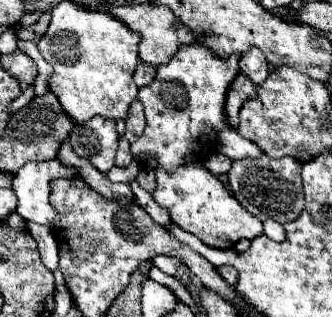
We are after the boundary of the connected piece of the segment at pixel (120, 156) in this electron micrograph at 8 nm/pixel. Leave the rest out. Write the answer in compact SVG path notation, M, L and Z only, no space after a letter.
M121 137L121 139L119 139L119 151L117 151L115 165L127 167L131 161L133 161L133 155L131 155L131 151L129 151L129 141L127 141L125 137Z

